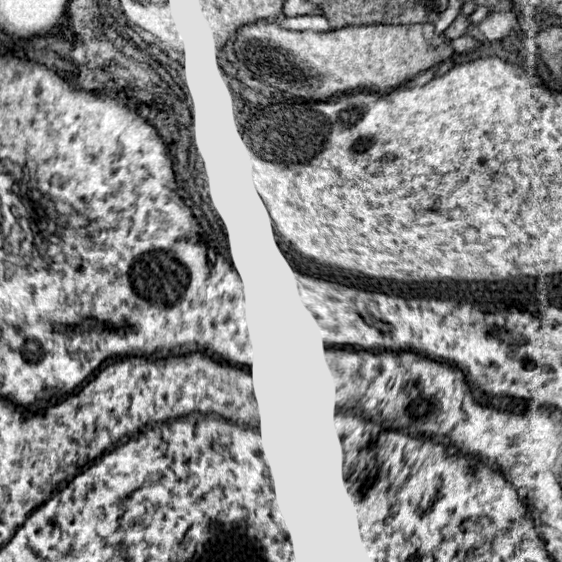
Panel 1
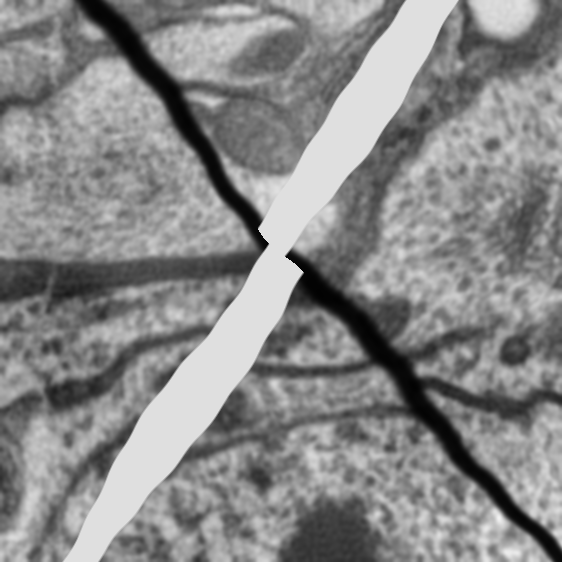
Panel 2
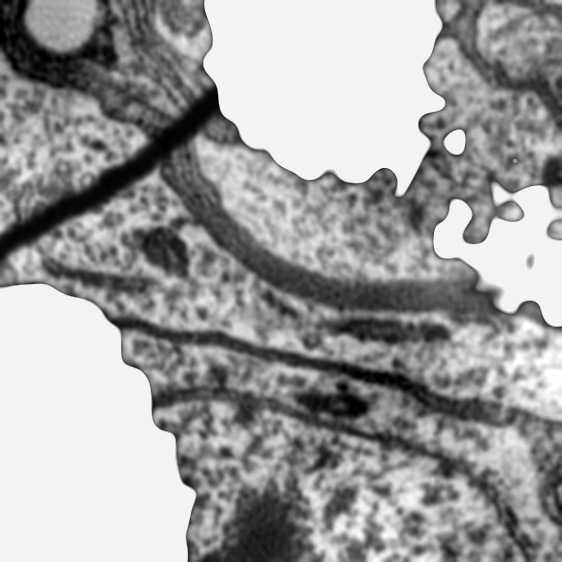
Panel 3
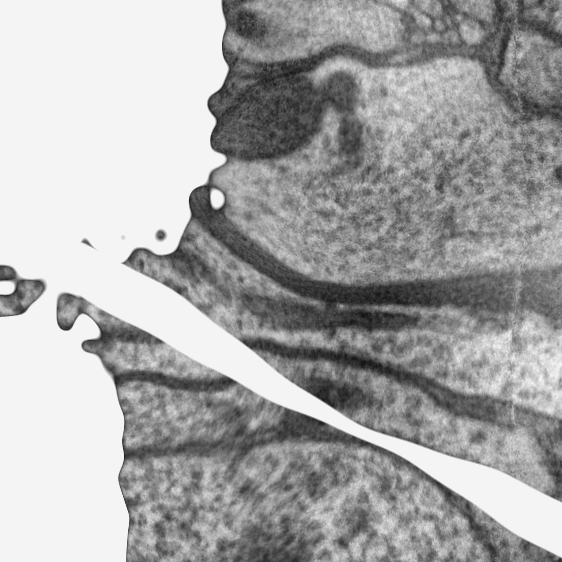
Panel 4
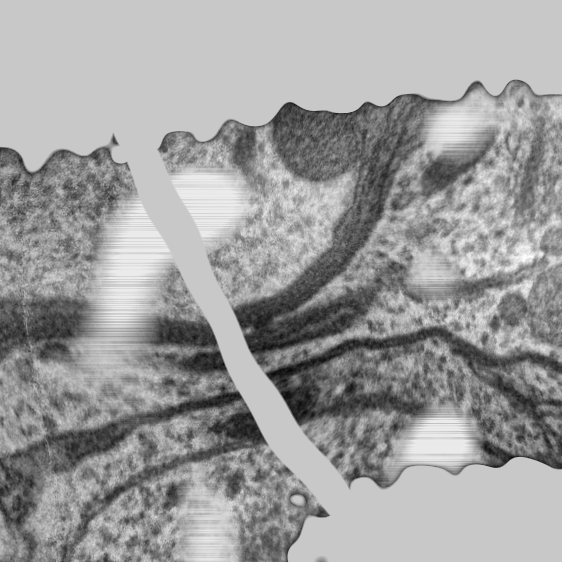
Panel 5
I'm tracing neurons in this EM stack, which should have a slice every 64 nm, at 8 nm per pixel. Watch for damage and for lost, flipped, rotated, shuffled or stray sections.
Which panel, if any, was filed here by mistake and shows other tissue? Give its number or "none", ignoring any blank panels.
none

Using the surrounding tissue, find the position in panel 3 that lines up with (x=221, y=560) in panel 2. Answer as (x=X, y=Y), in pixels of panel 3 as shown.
(x=355, y=533)

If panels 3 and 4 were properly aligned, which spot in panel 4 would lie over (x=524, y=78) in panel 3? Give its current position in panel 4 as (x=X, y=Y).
(x=550, y=99)

